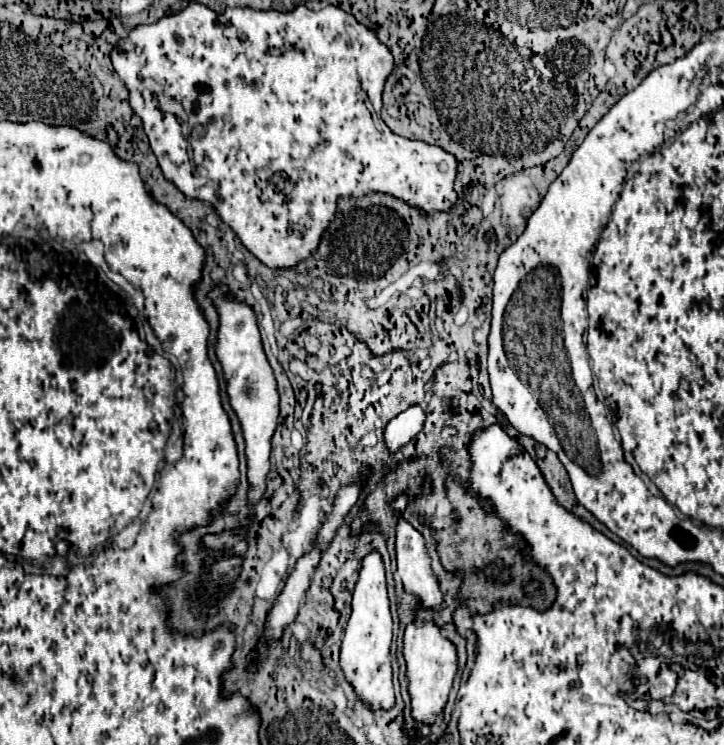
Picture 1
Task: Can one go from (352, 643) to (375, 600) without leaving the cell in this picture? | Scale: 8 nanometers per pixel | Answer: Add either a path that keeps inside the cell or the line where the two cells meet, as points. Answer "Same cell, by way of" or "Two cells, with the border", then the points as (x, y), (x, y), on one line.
Same cell, by way of (366, 622)

